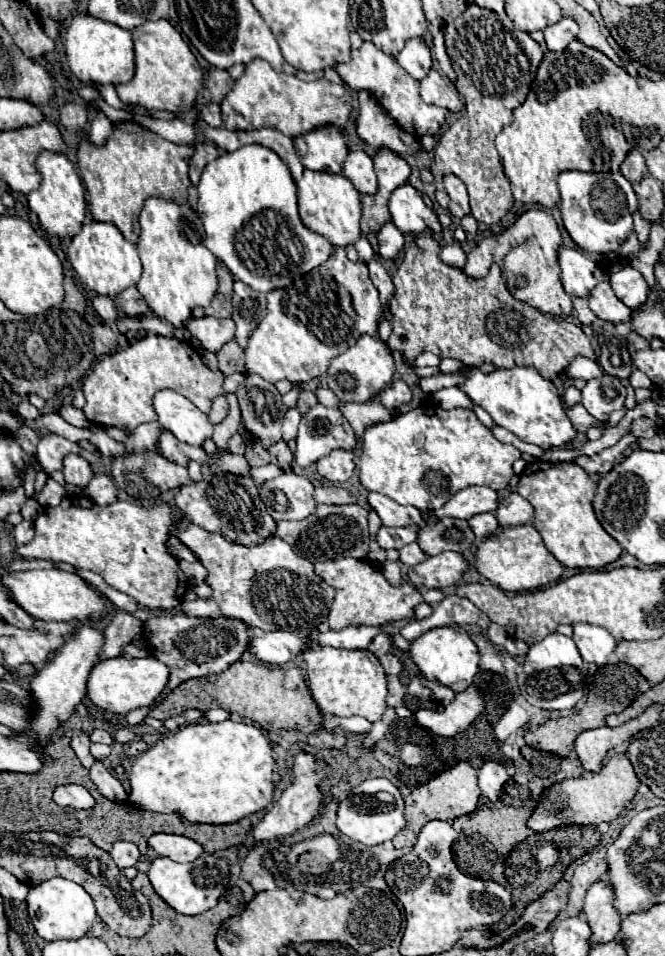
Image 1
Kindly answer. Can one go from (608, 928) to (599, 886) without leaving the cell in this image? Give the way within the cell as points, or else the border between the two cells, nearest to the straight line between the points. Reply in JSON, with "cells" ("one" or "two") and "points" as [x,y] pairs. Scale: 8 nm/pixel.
{"cells":"one","points":[[601,907]]}

